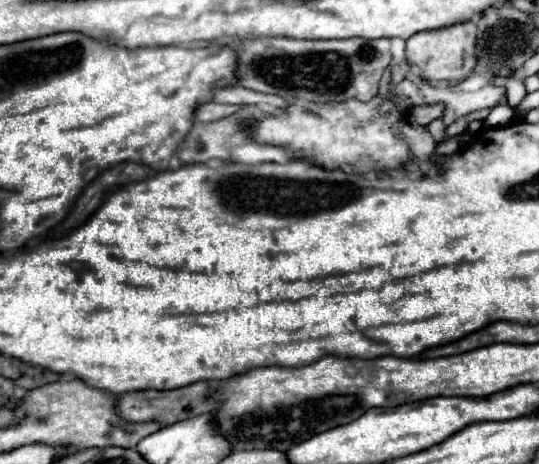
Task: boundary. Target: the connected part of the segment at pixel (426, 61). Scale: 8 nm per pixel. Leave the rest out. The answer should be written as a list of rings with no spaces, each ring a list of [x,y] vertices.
[[[469,21],[467,25],[451,25],[451,29],[439,29],[439,31],[431,31],[431,33],[415,33],[415,37],[407,39],[405,59],[411,65],[421,69],[423,79],[427,83],[457,85],[461,79],[471,77],[471,73],[475,71],[477,57],[471,57],[471,63],[467,63],[467,73],[463,73],[463,49],[471,41],[477,41],[477,27],[473,21]]]

